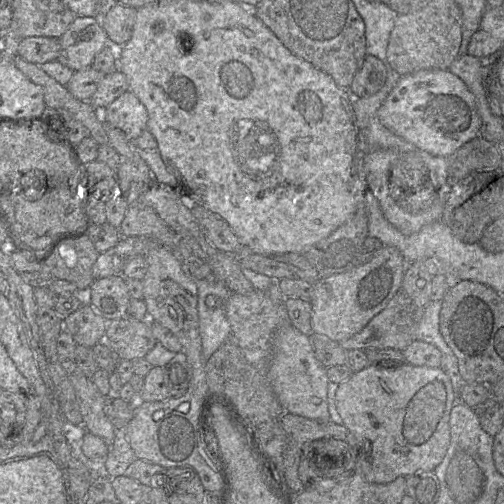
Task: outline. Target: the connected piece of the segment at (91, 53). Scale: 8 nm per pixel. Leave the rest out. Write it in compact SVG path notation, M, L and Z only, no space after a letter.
M84 16L76 17L59 41L57 61L74 72L92 67L96 54L111 45L100 19Z

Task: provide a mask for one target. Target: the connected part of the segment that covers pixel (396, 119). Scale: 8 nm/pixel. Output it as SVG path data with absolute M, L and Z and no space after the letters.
M422 70L401 76L377 114L380 122L395 135L434 156L448 157L479 135L480 117L475 97L448 70Z

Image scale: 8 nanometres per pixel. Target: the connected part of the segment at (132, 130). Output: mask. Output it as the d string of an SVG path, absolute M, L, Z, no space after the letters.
M131 91L115 99L101 114L106 124L121 130L131 141L147 130L147 109Z

